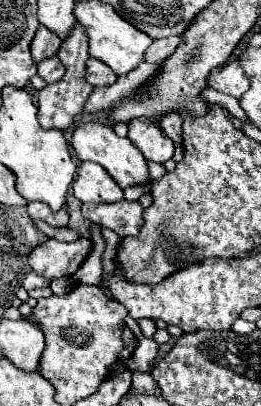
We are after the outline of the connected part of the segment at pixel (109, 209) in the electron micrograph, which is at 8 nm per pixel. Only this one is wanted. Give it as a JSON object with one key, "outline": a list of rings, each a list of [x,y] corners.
{"outline":[[[113,202],[113,204],[83,204],[83,216],[93,224],[117,232],[121,238],[137,236],[143,224],[143,208],[139,202]]]}

